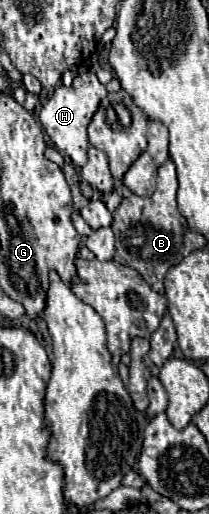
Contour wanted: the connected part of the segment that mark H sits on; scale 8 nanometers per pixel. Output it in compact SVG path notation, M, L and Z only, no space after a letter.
M85 68L83 74L79 74L71 86L57 86L53 96L47 100L47 104L41 108L39 120L49 134L51 142L57 146L57 150L71 160L75 166L83 166L87 162L87 124L91 122L101 98L107 96L105 86L97 80L95 72L91 68Z

